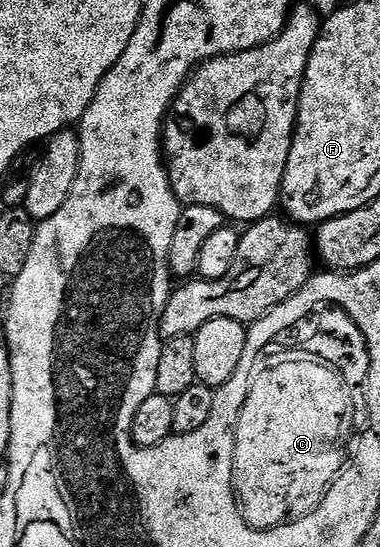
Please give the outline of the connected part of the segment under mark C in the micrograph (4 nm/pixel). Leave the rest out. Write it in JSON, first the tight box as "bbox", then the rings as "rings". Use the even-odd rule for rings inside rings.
{"bbox":[232,364,360,527],"rings":[[[286,364],[272,372],[254,374],[248,402],[244,402],[244,410],[238,415],[232,462],[232,468],[238,468],[234,488],[243,496],[241,503],[251,525],[269,527],[316,506],[326,482],[338,472],[338,464],[342,464],[342,444],[346,444],[349,424],[359,419],[360,409],[352,400],[354,396],[344,394],[342,382],[332,372],[314,364]],[[270,412],[278,412],[278,420],[270,420]]]}

